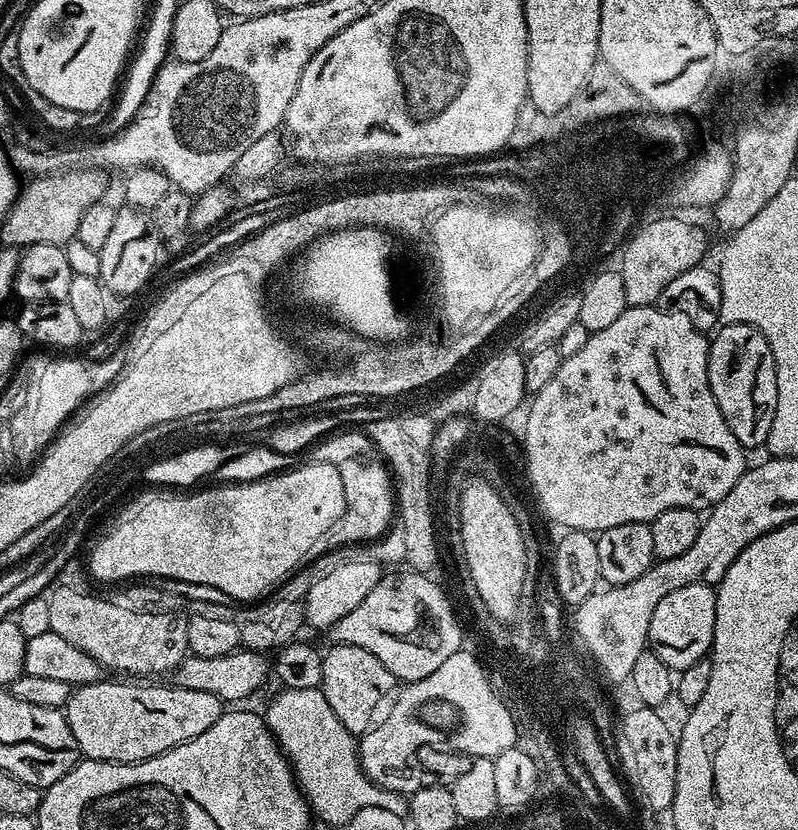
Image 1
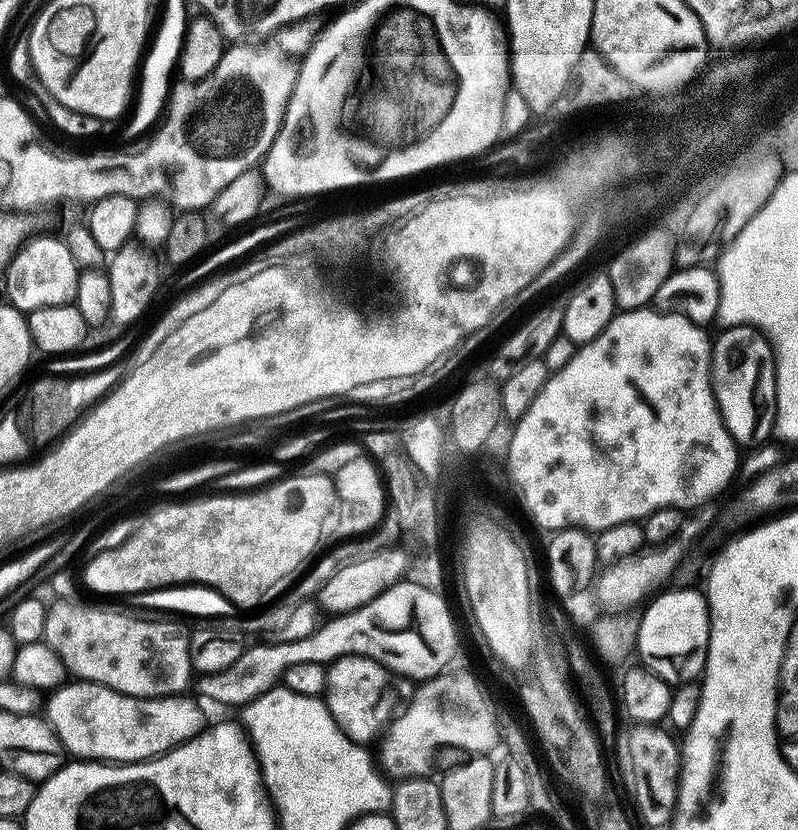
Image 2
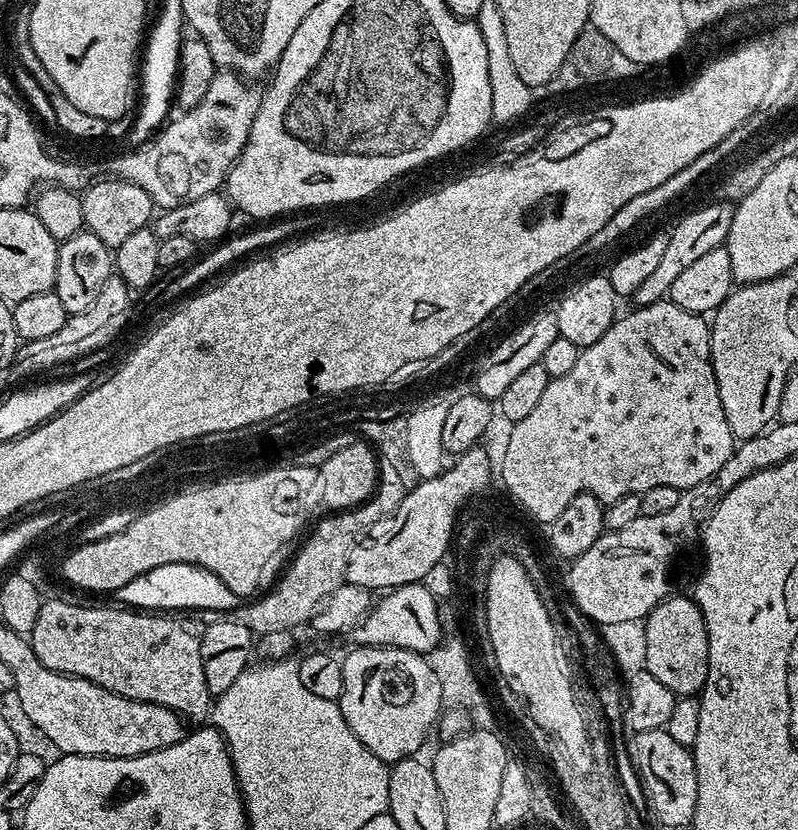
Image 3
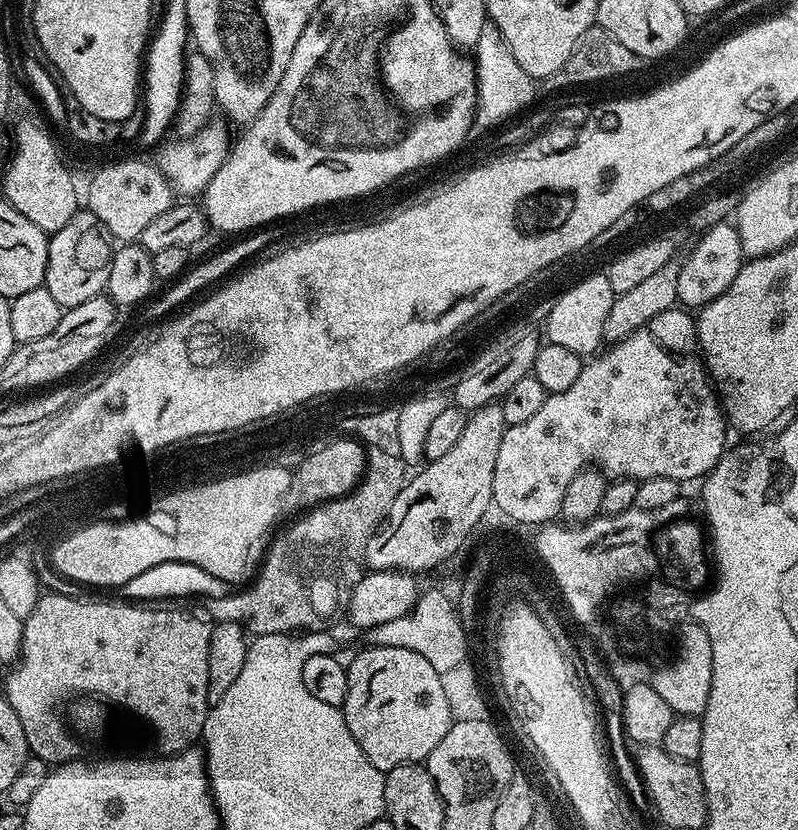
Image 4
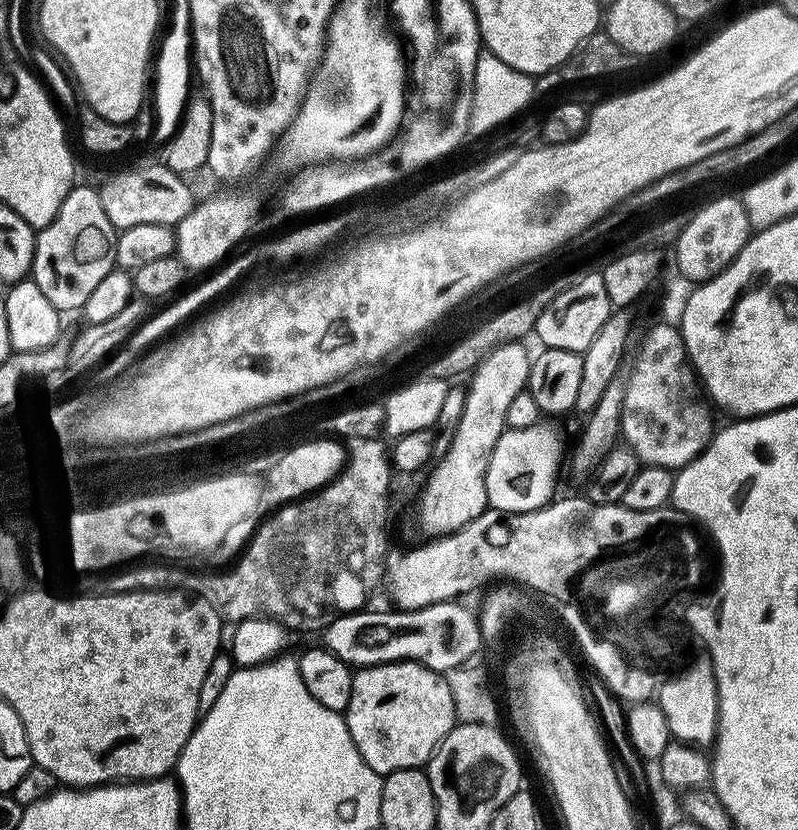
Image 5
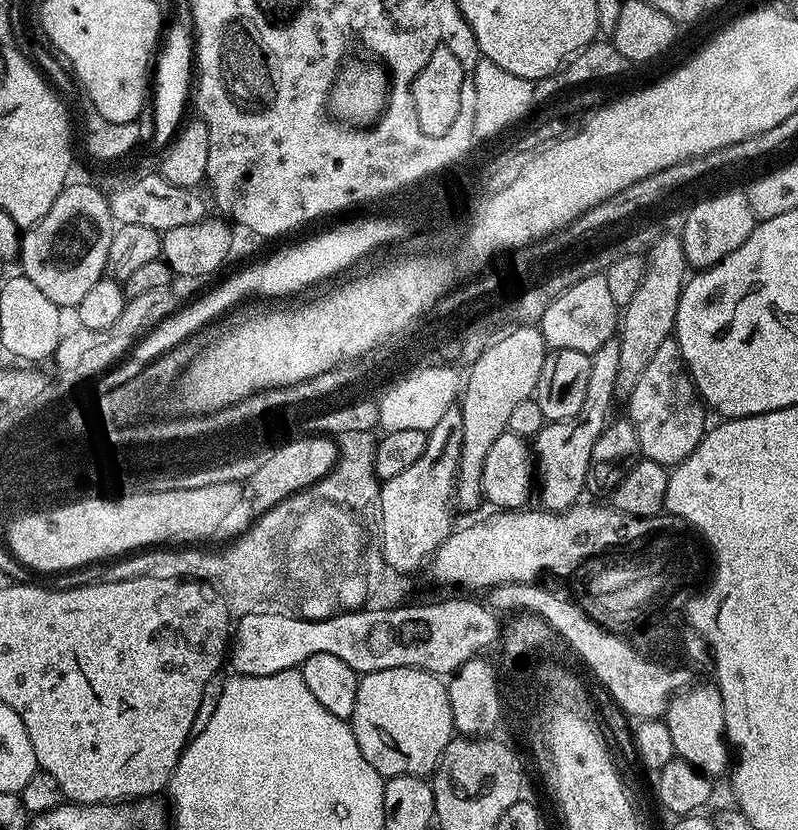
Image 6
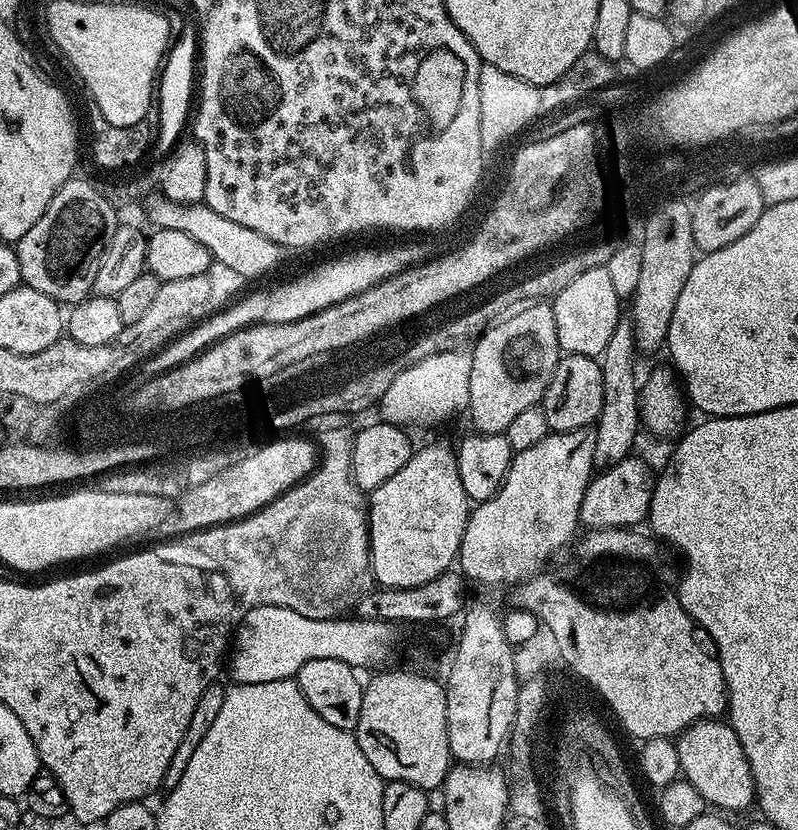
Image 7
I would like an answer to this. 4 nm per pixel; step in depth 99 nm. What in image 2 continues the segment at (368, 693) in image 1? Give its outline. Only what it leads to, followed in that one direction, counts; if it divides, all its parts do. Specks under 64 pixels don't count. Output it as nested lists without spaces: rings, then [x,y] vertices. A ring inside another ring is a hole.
[[[340,656],[327,665],[327,669],[326,703],[330,714],[336,719],[336,725],[351,740],[357,742],[370,739],[376,731],[379,733],[381,728],[380,720],[376,717],[376,707],[384,696],[384,676],[386,677],[384,665],[369,656]]]

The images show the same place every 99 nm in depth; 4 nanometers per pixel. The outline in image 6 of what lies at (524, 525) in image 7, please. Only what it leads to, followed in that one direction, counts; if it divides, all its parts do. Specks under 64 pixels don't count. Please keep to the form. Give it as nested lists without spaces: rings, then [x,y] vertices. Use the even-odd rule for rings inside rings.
[[[606,341],[596,352],[591,353],[590,383],[586,390],[586,402],[582,410],[569,420],[551,421],[534,437],[534,472],[538,477],[538,500],[550,512],[565,512],[585,495],[586,470],[590,466],[590,450],[602,434],[612,412],[612,400],[617,399],[618,354],[620,341]]]

